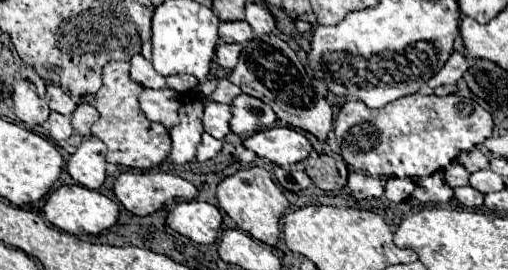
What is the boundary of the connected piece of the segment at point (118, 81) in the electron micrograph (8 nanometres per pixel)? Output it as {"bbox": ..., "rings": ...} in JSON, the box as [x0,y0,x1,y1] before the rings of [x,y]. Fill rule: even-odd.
{"bbox":[92,61,172,169],"rings":[[[110,61],[104,65],[102,87],[94,99],[94,107],[100,111],[100,119],[92,125],[92,135],[106,143],[108,163],[135,169],[152,169],[160,165],[172,149],[170,131],[162,123],[146,119],[144,111],[140,109],[138,95],[142,89],[144,87],[140,83],[130,79],[130,63]]]}

